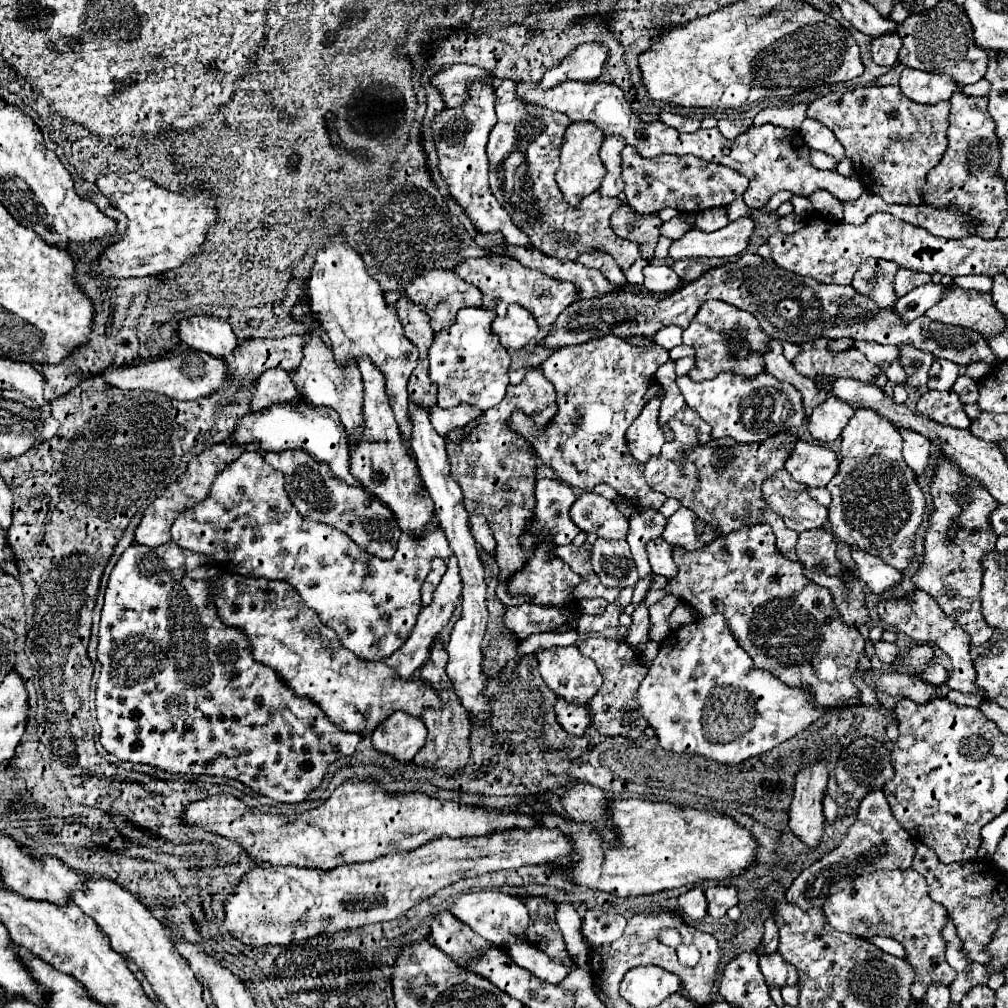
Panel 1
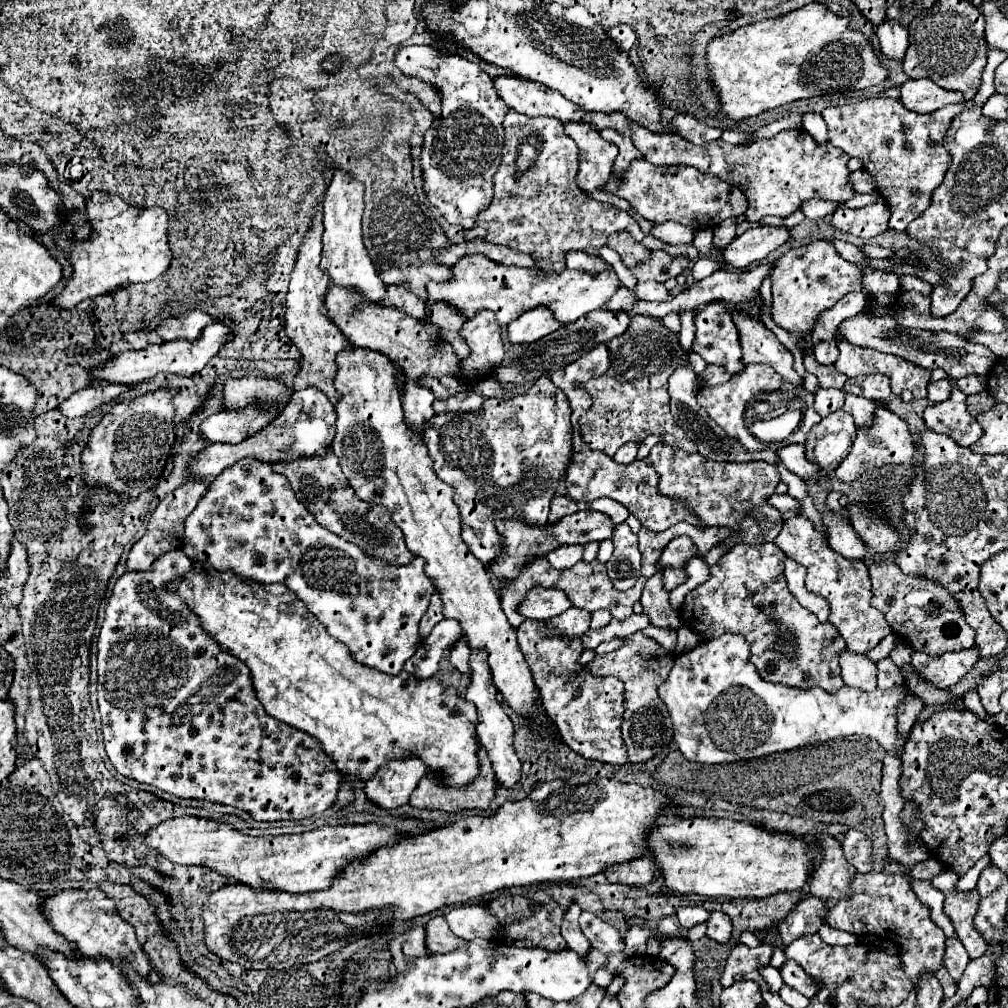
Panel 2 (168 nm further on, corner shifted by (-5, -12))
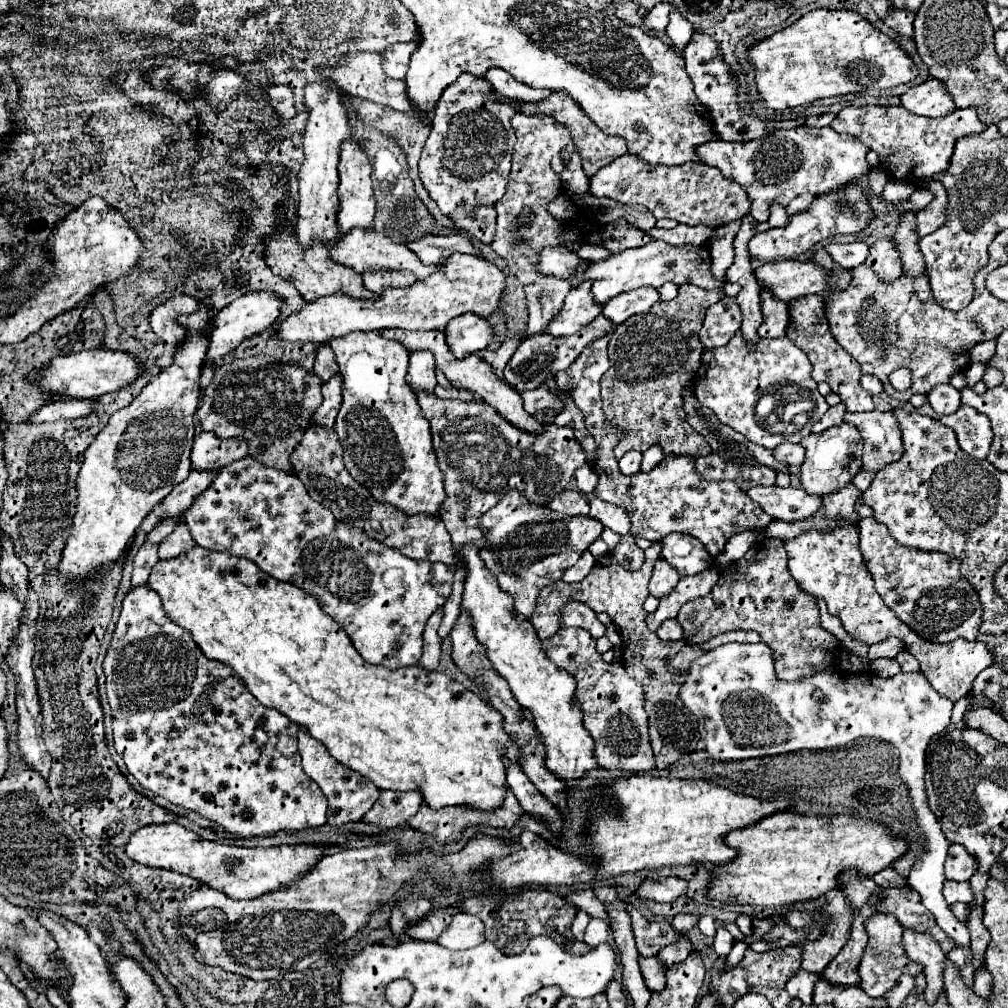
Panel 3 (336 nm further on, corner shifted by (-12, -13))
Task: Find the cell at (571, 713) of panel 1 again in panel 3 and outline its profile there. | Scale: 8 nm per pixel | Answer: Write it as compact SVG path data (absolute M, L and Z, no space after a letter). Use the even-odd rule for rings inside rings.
M570 627L560 629L554 637L542 641L542 651L576 681L576 699L584 711L584 727L594 739L594 757L604 769L620 771L650 771L656 769L656 759L648 737L648 715L644 711L644 687L628 677L624 665L604 663L596 651L596 641L590 633Z

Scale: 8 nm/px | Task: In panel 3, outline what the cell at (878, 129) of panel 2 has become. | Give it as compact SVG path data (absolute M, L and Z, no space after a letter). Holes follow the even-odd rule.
M866 105L866 107L844 107L836 115L832 129L838 133L854 135L862 143L866 143L872 151L876 151L880 157L880 169L884 169L890 179L914 183L916 187L920 183L928 183L928 189L936 197L930 205L926 205L922 211L916 213L916 221L918 221L916 231L920 235L930 235L932 231L942 227L942 223L946 223L946 207L948 207L946 189L942 187L942 183L934 181L932 175L946 171L958 137L982 133L986 129L986 125L978 119L974 107L956 109L952 115L928 119L928 117L916 117L910 111L906 111L904 107Z

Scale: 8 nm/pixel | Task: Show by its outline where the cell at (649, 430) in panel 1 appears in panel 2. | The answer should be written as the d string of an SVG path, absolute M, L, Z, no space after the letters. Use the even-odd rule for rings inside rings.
M629 442L627 446L621 446L615 452L613 460L617 460L619 464L631 464L637 460L637 452L639 452L639 442Z

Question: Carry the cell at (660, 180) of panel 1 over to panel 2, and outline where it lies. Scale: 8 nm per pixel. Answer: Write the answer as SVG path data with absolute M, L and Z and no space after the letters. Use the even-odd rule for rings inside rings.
M643 158L631 162L627 174L619 180L609 178L605 190L625 198L645 220L655 224L679 222L693 232L715 228L725 218L741 216L747 210L747 196L729 182L723 182L715 174L703 174L691 166L653 166Z

